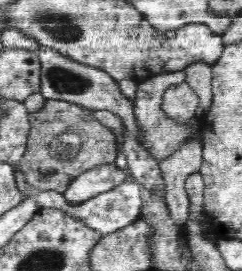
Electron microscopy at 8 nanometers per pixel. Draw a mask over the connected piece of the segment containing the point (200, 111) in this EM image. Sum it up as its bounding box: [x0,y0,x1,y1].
[182,63,213,117]

